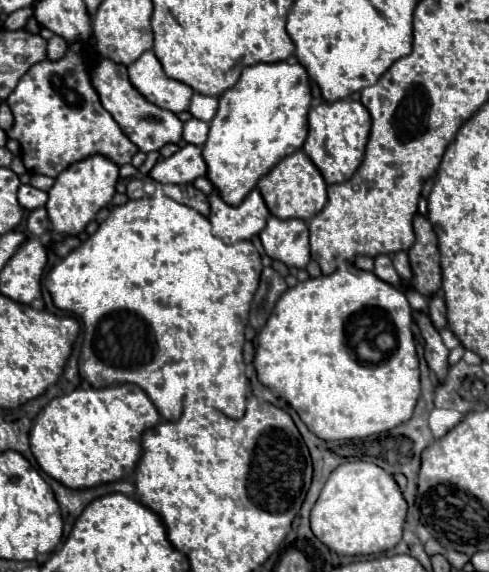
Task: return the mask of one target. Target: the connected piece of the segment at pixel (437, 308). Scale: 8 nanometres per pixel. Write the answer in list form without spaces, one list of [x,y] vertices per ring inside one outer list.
[[[433,296],[429,300],[429,318],[431,318],[431,322],[437,330],[441,330],[447,324],[447,320],[445,320],[445,302],[443,302],[441,296]]]

